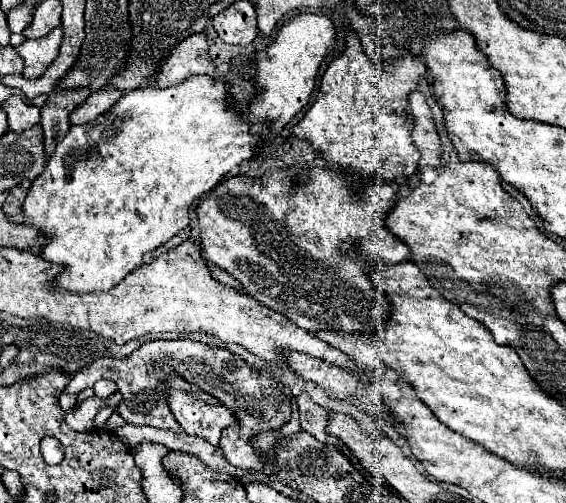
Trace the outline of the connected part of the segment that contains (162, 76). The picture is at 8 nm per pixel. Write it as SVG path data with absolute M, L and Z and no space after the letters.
M204 33L192 35L172 49L172 53L162 61L154 85L156 87L178 85L190 75L216 77L216 67L208 57L208 45Z

